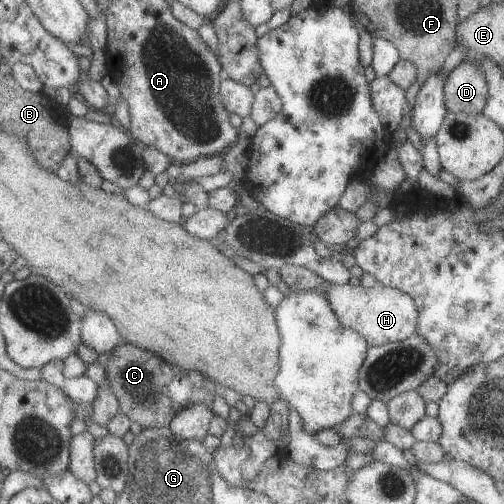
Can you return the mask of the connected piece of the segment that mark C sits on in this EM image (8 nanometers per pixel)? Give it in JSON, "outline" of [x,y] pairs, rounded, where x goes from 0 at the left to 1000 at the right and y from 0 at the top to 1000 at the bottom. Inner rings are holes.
{"outline":[[[244,679],[232,687],[214,710],[208,730],[222,774],[238,798],[240,819],[276,841],[282,851],[337,845],[359,813],[395,798],[419,808],[427,784],[437,780],[427,754],[403,738],[341,726],[315,704],[260,681]]]}

